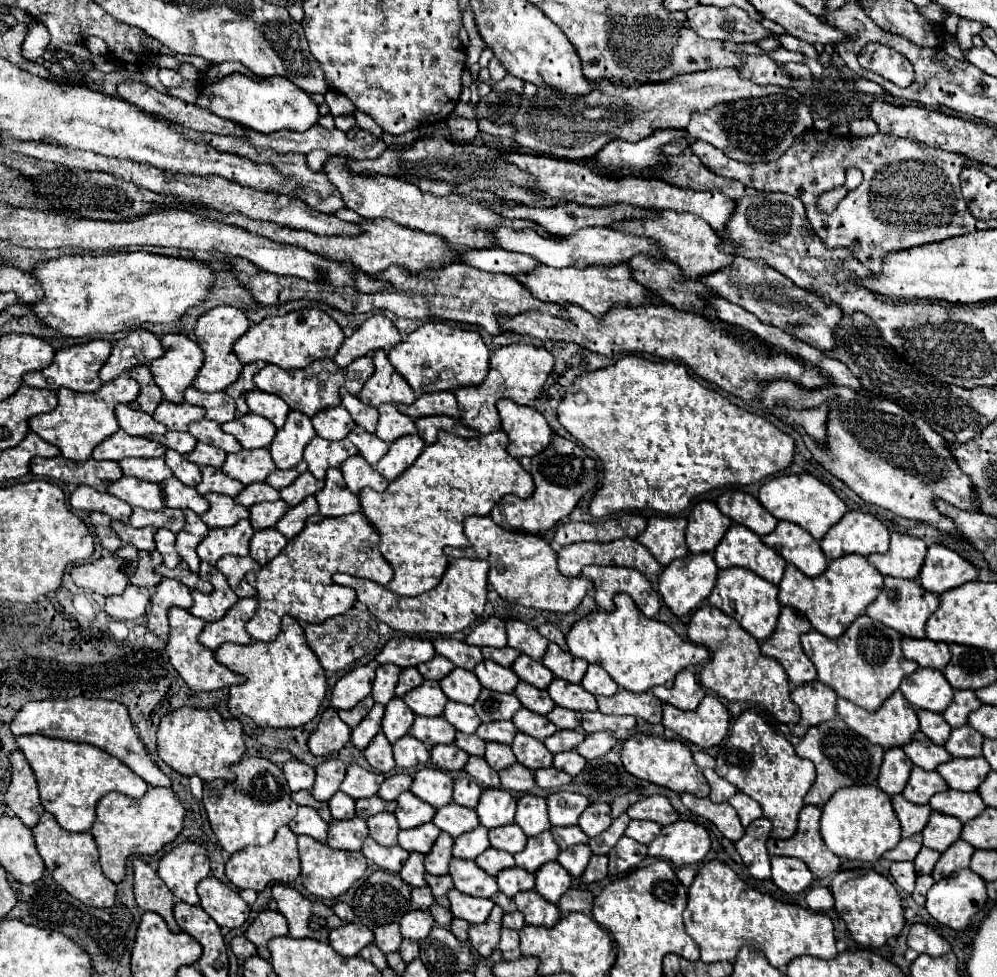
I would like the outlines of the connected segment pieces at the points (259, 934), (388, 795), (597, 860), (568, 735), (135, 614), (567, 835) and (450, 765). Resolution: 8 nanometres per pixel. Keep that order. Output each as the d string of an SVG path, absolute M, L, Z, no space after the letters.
M261 910L259 916L249 924L247 932L245 932L247 940L251 940L257 946L257 954L261 958L269 958L269 950L267 950L267 942L275 936L287 936L287 920L283 914L275 912L275 910Z
M389 774L379 788L379 796L383 800L397 800L397 796L401 792L411 788L411 782L413 782L413 778L409 774Z
M593 854L591 860L589 860L589 866L585 868L581 880L585 884L591 884L591 882L597 882L597 880L603 880L607 876L607 856L597 856Z
M557 730L553 736L549 736L545 740L545 746L549 748L549 752L557 754L557 752L565 752L565 750L575 750L577 744L585 738L583 732L575 732L575 730Z
M129 584L121 596L109 596L103 608L115 620L135 620L147 614L149 604L151 604L151 590Z
M569 826L569 828L551 828L557 844L561 846L561 850L575 846L575 844L587 844L589 836L579 828L579 826Z
M437 744L431 750L431 762L441 770L461 770L467 764L469 754L465 754L455 744Z

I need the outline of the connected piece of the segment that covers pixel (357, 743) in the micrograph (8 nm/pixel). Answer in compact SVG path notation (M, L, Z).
M375 704L369 714L361 720L359 726L353 728L351 732L351 742L357 750L365 750L369 746L369 742L375 738L375 734L381 730L381 720L383 720L383 712L385 706L383 704Z

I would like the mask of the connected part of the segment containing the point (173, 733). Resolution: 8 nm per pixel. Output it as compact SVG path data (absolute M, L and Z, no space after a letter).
M179 708L179 710L165 714L165 718L161 718L161 724L159 724L159 730L157 730L157 752L167 766L171 766L173 770L177 770L183 776L199 776L205 782L211 782L211 780L217 780L217 778L233 782L231 766L235 762L239 762L245 754L243 726L237 718L231 718L231 720L221 718L221 714L217 710Z

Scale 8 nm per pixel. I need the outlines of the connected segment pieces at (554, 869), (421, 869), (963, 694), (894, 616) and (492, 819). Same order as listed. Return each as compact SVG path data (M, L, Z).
M549 862L541 866L541 870L535 872L537 886L535 890L547 898L549 902L557 904L559 898L569 890L571 886L571 876L565 872L565 868L559 862Z
M413 852L405 866L401 868L399 876L409 884L409 886L427 886L425 882L425 856Z
M955 690L955 698L951 706L943 712L943 718L951 724L951 728L959 728L967 724L969 714L979 706L981 706L981 700L975 696L973 690Z
M885 578L885 586L881 594L875 598L875 602L867 608L867 616L901 632L909 638L925 638L925 622L927 618L937 610L939 598L931 592L927 592L921 584L915 580L901 580L901 578Z
M487 788L483 790L475 812L481 824L491 830L495 826L511 824L515 820L515 806L517 806L517 800L507 790Z

